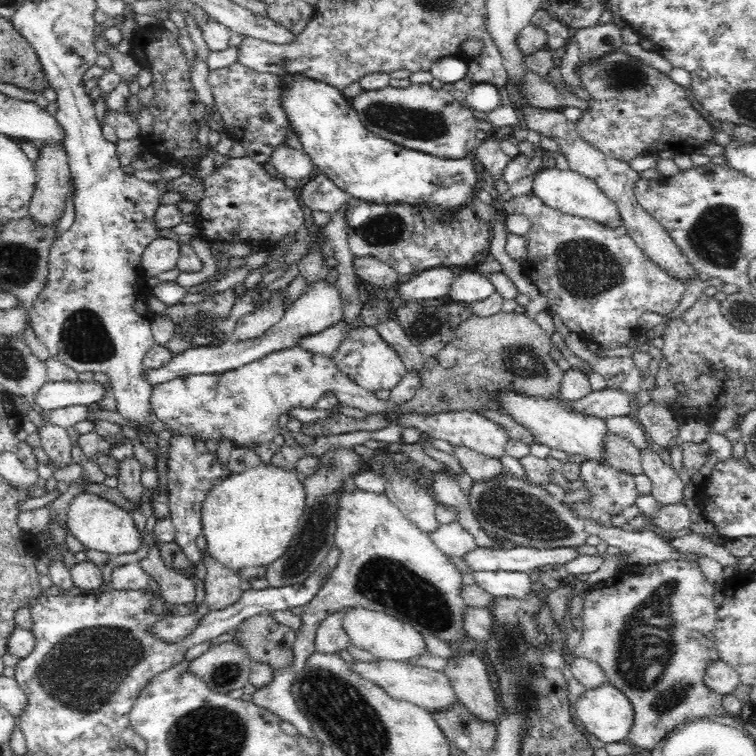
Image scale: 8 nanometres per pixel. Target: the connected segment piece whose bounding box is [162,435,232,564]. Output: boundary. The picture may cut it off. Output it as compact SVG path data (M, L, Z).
M175 435L169 441L170 449L162 457L168 467L168 503L169 516L176 530L174 543L182 548L186 556L200 564L202 554L196 546L197 537L202 534L201 508L206 495L222 479L231 476L228 466L221 466L216 454L210 454L202 440L197 436Z

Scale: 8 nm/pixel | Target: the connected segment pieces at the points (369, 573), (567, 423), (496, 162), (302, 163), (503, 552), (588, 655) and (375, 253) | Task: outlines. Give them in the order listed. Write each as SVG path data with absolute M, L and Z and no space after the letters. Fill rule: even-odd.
M356 488L352 492L340 489L338 492L337 511L335 516L336 532L334 534L334 545L342 552L340 561L337 562L331 577L322 584L320 590L314 598L304 606L301 614L301 627L295 630L296 640L293 644L292 662L284 668L273 670L272 682L253 694L252 702L256 706L261 706L276 714L281 720L291 722L296 726L298 733L305 736L313 743L318 742L318 738L312 731L310 721L303 716L298 708L294 695L291 693L291 684L298 678L299 671L302 670L310 654L314 654L315 642L314 634L322 619L331 611L343 610L344 607L364 607L380 613L386 613L398 618L406 624L411 624L423 635L432 634L445 640L454 649L467 649L470 639L462 626L462 613L466 608L464 597L462 597L462 575L454 564L446 556L444 551L440 551L429 534L419 530L417 526L408 520L402 511L386 496L385 493L366 492Z
M500 390L501 404L507 408L509 416L523 428L530 431L530 435L537 443L546 445L550 449L564 451L568 455L582 455L590 462L602 465L608 462L607 439L611 436L609 428L603 419L587 416L582 412L567 410L565 402L560 397L553 399L535 399L534 397L518 397L514 393Z
M489 136L485 140L478 143L475 156L483 164L484 168L487 168L488 172L493 177L494 194L502 194L508 192L509 184L503 179L503 168L510 162L508 155L502 152L500 149L499 140L494 136Z
M289 145L276 148L272 154L271 164L288 178L298 180L300 178L312 178L317 169L311 158L303 151Z
M515 546L510 548L500 548L499 550L491 550L490 548L476 548L472 552L468 552L466 556L463 557L466 566L470 567L473 572L484 571L484 572L526 572L533 573L534 568L544 566L545 564L551 567L562 568L567 562L578 557L580 552L577 548L558 548L558 549L532 549L526 546Z
M670 559L650 563L644 570L622 569L613 580L595 586L585 596L581 640L573 648L573 654L597 662L605 672L607 683L622 691L633 703L634 718L626 738L628 744L652 751L666 734L684 722L712 714L728 717L722 696L710 690L704 681L711 663L710 649L715 644L718 620L713 585L698 563Z
M354 200L347 203L348 235L347 248L351 256L376 257L386 262L399 275L417 275L436 267L460 268L474 260L481 251L487 251L493 238L490 225L478 216L469 204L454 216L445 216L440 209L431 209L427 214L414 214L410 206L368 205Z

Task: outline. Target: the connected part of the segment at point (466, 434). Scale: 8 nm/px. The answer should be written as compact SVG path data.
M458 411L458 412L442 412L442 414L426 414L425 417L418 415L406 414L405 417L400 417L396 424L405 428L416 428L422 434L426 434L437 440L444 440L449 444L456 446L466 446L474 450L480 455L491 456L495 460L501 462L503 455L506 455L506 442L510 440L510 435L504 427L486 419L482 414L477 412Z

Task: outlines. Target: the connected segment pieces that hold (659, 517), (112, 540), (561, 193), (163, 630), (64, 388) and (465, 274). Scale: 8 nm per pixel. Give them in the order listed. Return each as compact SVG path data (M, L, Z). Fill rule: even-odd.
M652 493L638 495L635 500L636 506L644 515L649 517L650 523L662 528L663 531L678 532L690 526L691 509L684 503L676 502L662 506Z
M82 492L76 495L69 504L65 523L66 529L78 538L86 550L116 556L135 553L142 546L143 540L132 514L96 494Z
M544 168L533 179L531 191L534 196L540 198L547 206L560 213L589 218L594 222L602 223L602 226L619 227L623 225L623 218L612 199L606 197L601 187L587 176L573 170L560 170Z
M202 602L190 614L172 614L172 616L166 616L164 620L154 622L150 631L166 643L182 640L198 624L199 618L208 611L209 608Z
M47 380L36 391L36 396L31 401L45 413L66 406L88 407L109 395L112 395L112 390L104 392L104 386L98 381L92 383L79 380L74 382Z
M463 269L452 279L447 295L456 302L473 303L487 299L494 291L487 277L475 270Z

